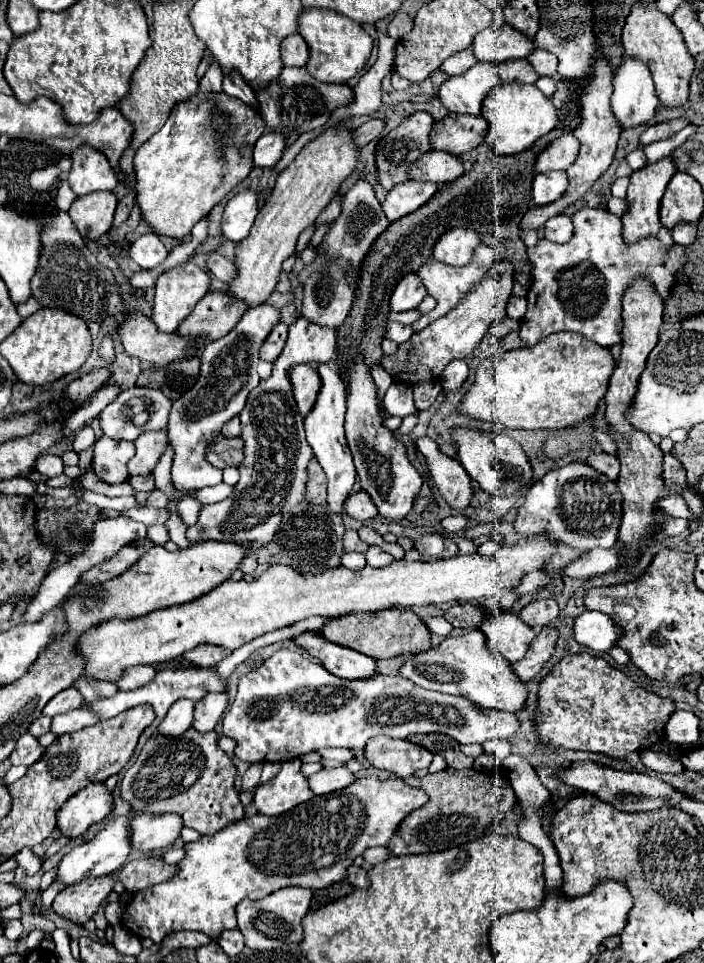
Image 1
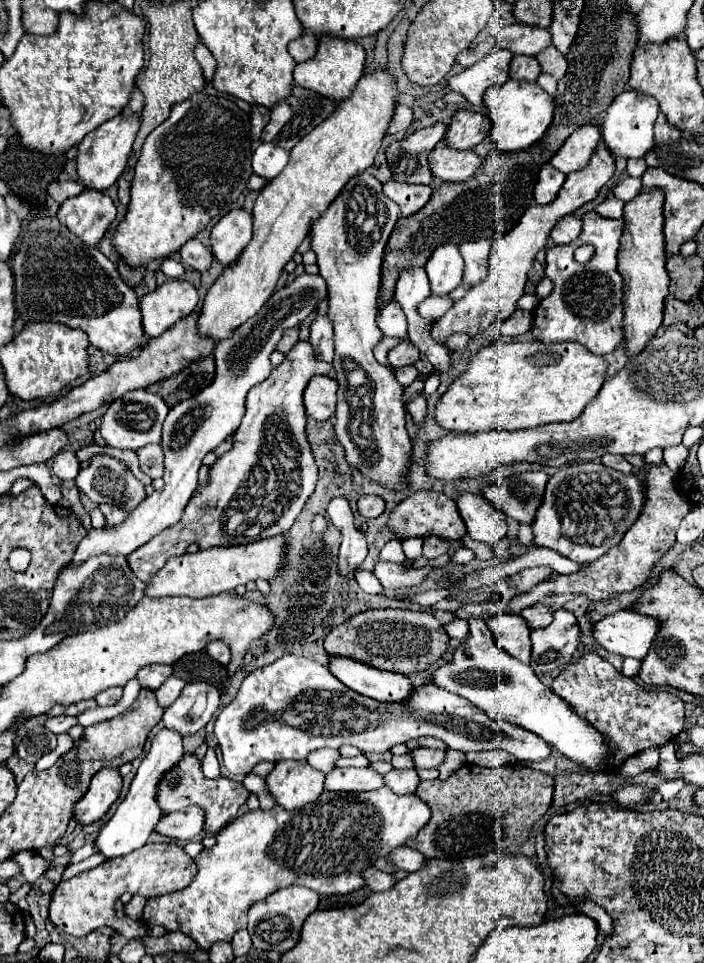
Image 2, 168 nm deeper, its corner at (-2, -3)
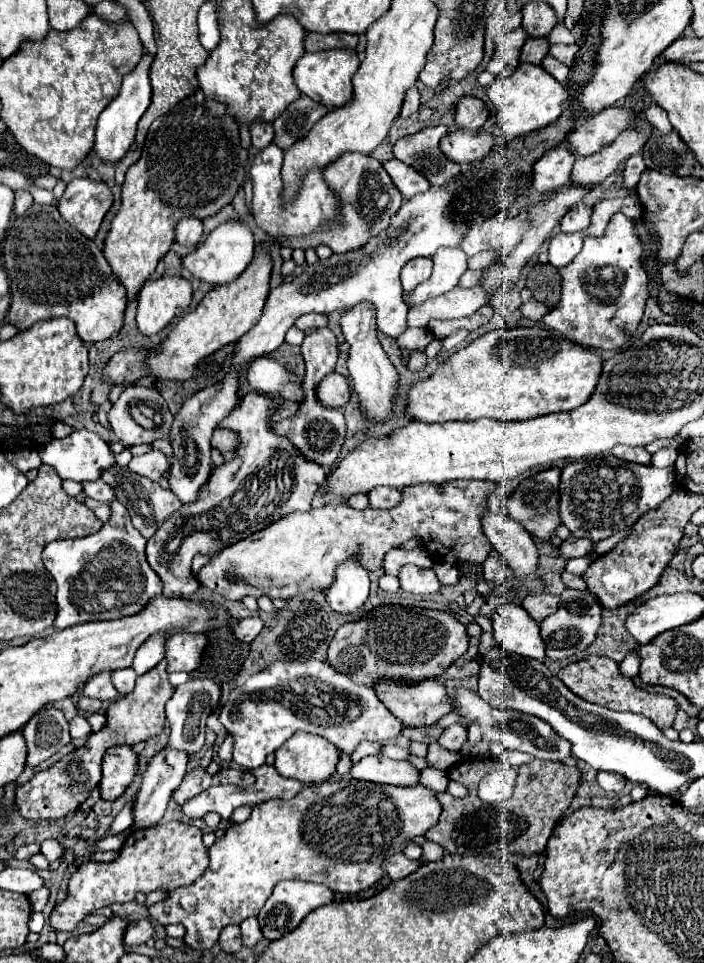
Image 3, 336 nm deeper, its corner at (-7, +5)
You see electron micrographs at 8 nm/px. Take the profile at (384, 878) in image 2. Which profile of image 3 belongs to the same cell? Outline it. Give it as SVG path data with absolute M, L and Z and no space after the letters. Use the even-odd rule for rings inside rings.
M394 854L382 862L382 868L392 880L400 880L412 872L416 872L422 866L420 860L408 860L404 854Z

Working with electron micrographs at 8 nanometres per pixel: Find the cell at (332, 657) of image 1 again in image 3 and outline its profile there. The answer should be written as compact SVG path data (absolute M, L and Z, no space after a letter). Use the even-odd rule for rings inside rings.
M424 680L422 684L394 684L382 682L376 684L380 700L394 712L394 716L412 728L434 726L442 716L446 716L452 708L452 698L446 692L446 686L438 680Z

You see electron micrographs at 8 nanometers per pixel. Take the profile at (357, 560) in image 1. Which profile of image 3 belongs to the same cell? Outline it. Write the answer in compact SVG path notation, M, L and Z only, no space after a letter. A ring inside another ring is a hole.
M384 574L384 576L380 578L380 588L382 588L384 592L396 594L396 592L400 590L400 580L398 580L398 578L394 578L394 576L388 576L388 574Z

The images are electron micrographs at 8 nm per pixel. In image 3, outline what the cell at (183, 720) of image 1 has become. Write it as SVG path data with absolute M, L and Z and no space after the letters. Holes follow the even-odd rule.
M160 750L144 772L140 790L134 798L136 828L150 828L160 822L172 792L180 786L186 774L188 756L172 750Z

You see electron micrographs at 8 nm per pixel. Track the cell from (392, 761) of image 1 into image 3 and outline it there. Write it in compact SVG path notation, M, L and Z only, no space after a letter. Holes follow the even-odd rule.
M462 724L448 726L440 736L440 744L448 750L454 750L454 752L458 752L466 740L468 740L468 728Z

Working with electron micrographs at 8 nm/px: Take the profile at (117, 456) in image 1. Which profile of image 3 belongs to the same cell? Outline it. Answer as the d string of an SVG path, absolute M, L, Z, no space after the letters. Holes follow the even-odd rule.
M114 466L110 468L110 472L102 474L102 480L106 484L110 484L116 490L118 500L126 506L126 510L132 516L132 524L134 528L144 536L144 538L152 538L156 534L156 530L160 528L160 524L164 520L168 520L174 512L178 512L182 508L182 502L178 500L178 496L174 492L162 490L158 482L152 480L142 480L142 476L134 476L134 472L130 472L128 468L122 466Z

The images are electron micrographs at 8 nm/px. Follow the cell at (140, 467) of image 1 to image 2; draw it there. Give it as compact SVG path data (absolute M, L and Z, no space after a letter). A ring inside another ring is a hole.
M147 444L137 450L139 466L149 478L161 478L163 476L163 450L159 444Z

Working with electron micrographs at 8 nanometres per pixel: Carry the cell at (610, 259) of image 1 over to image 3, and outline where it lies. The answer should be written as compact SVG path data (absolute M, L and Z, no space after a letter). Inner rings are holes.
M614 214L600 238L586 238L582 252L560 270L562 298L542 322L570 342L600 350L620 350L634 336L648 298L648 274L642 266L642 244L634 222Z

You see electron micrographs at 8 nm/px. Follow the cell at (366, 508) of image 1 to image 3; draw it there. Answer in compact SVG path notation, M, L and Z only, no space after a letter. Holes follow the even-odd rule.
M386 486L374 488L368 496L370 496L370 506L372 508L394 508L402 500L402 492L400 490L386 488Z

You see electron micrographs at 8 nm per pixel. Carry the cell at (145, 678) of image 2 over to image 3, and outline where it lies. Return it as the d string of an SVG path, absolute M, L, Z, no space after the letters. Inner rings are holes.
M180 632L172 636L166 648L168 672L192 672L194 668L198 668L206 644L208 644L208 634Z

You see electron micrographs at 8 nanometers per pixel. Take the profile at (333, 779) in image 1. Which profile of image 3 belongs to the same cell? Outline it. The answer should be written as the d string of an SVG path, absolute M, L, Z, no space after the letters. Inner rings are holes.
M366 756L352 766L352 778L392 784L392 786L416 786L420 784L420 770L408 760L392 760L386 756Z

